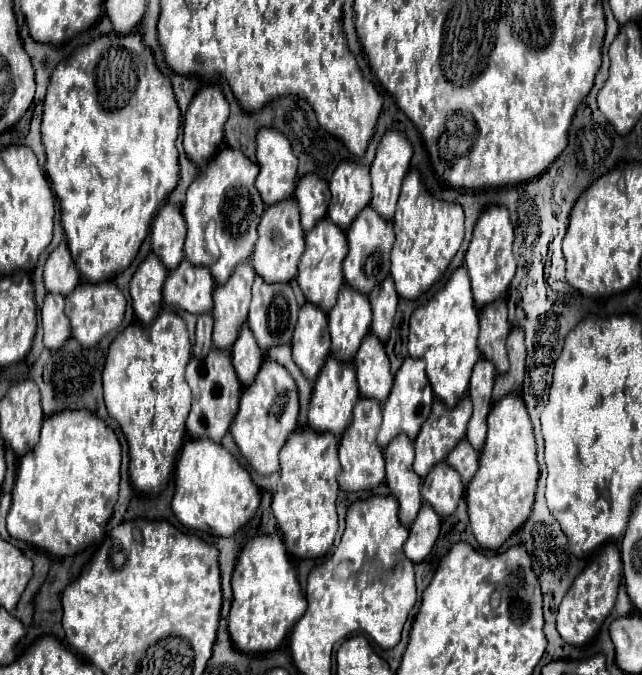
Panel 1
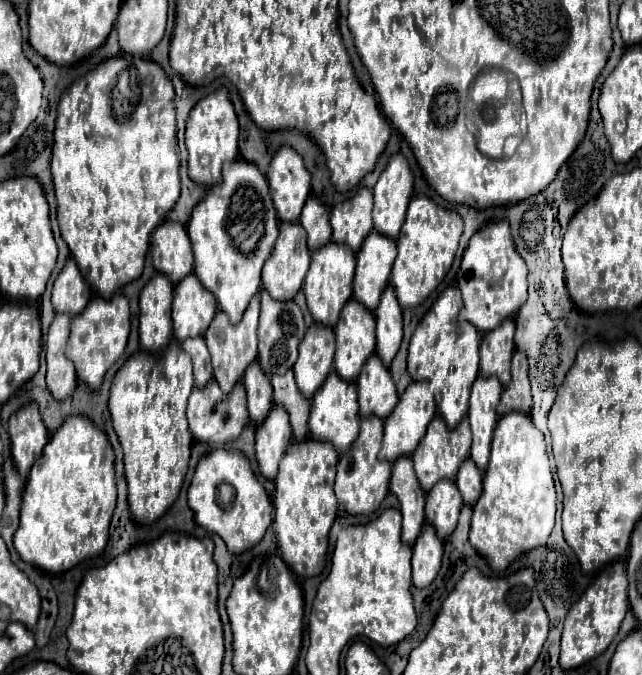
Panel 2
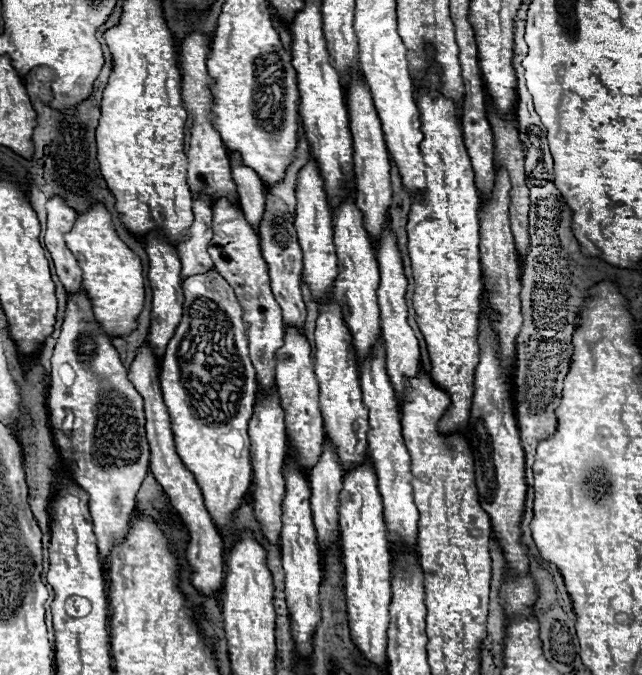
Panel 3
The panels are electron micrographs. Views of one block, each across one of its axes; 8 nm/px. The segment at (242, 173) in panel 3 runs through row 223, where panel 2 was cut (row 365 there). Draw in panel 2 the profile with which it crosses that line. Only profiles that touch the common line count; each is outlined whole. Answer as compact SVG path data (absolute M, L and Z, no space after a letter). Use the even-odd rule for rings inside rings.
M254 360L254 364L250 364L244 372L242 378L244 386L246 386L246 394L248 394L248 412L250 412L250 420L260 424L266 414L272 408L272 388L270 388L270 380L268 376L262 372L258 360Z

